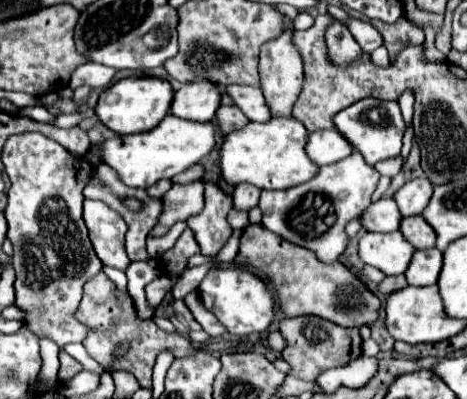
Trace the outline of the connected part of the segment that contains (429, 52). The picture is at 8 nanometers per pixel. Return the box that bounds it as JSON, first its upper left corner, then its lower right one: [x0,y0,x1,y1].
[421,26,446,61]

